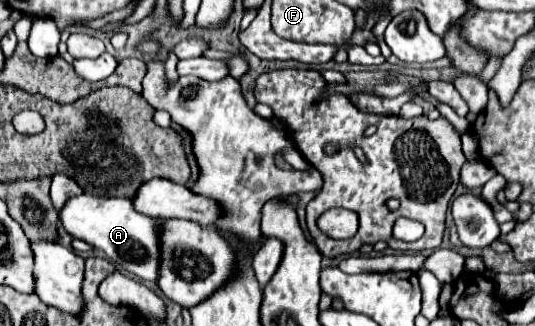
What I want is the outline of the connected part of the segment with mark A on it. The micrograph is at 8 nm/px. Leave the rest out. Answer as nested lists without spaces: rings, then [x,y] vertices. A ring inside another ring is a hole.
[[[79,194],[63,204],[59,210],[59,220],[73,238],[79,238],[105,252],[109,260],[127,272],[143,280],[155,280],[159,276],[159,220],[139,214],[129,198]]]

